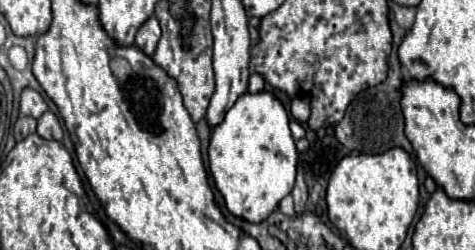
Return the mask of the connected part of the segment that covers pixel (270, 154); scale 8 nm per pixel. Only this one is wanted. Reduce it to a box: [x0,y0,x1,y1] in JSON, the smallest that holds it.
[208,92,298,222]

